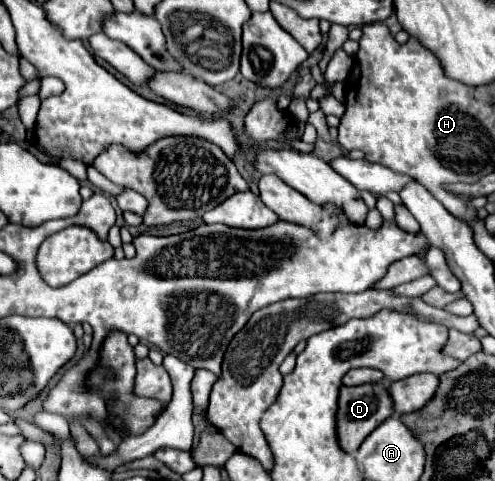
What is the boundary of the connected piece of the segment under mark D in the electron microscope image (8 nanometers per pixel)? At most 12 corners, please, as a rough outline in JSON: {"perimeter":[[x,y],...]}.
{"perimeter":[[387,383],[341,387],[339,447],[355,453],[393,415]]}

